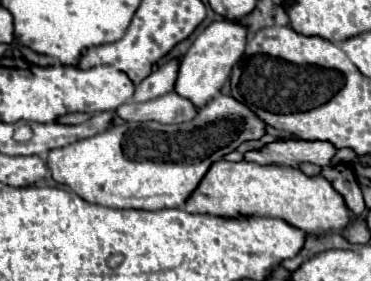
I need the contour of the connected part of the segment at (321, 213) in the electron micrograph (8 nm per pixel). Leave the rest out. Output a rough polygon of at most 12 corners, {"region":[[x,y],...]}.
{"region":[[215,161],[183,209],[341,231],[343,197],[283,165]]}

